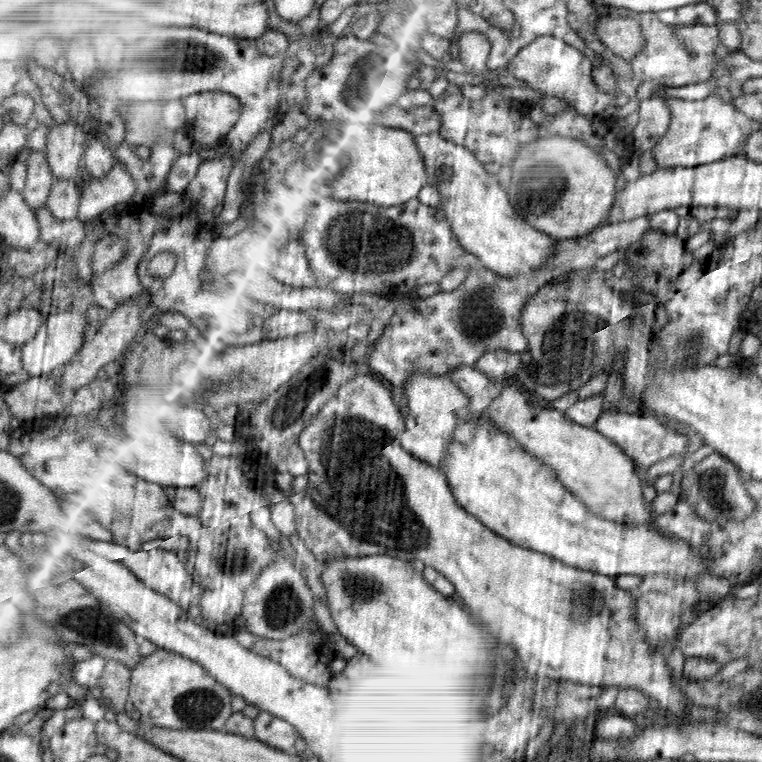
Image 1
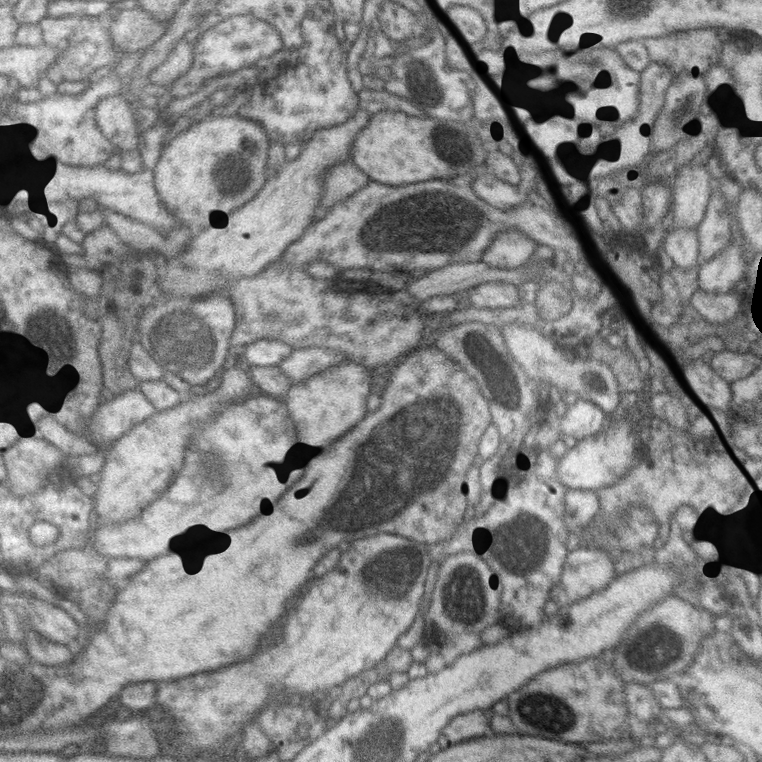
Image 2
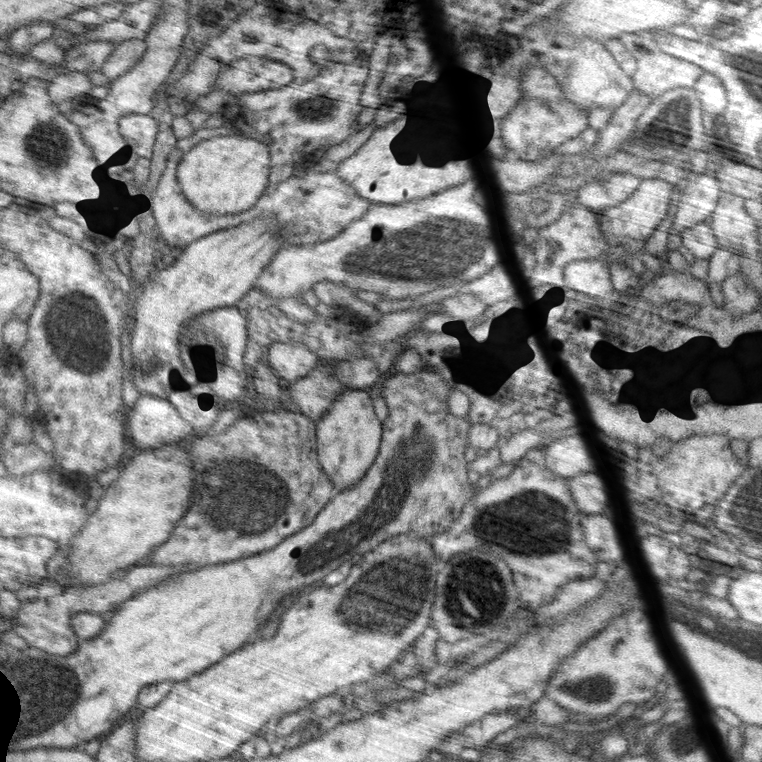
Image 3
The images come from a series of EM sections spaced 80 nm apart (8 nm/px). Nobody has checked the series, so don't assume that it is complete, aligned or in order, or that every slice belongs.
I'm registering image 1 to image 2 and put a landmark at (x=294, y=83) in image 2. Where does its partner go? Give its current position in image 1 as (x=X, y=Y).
(x=493, y=104)

